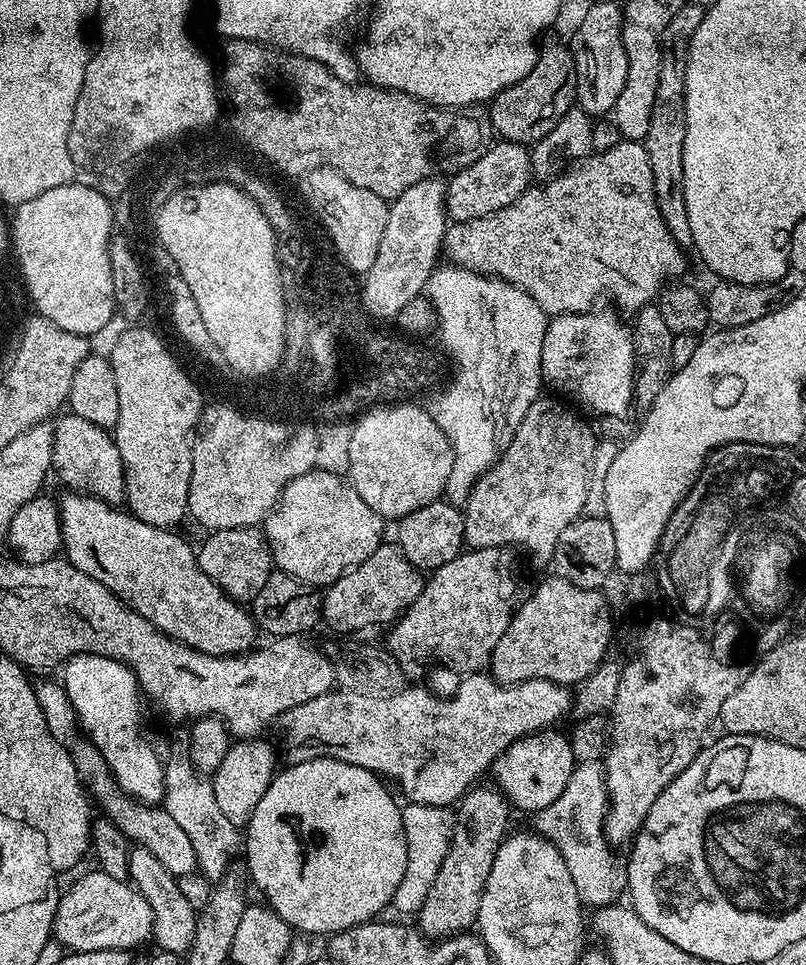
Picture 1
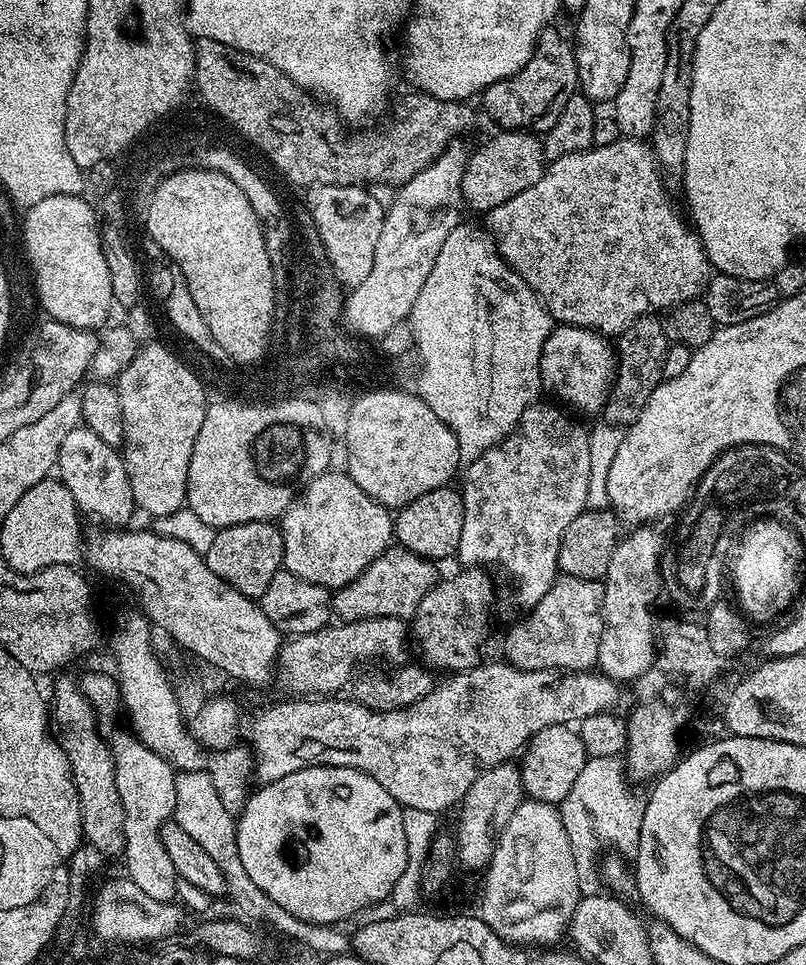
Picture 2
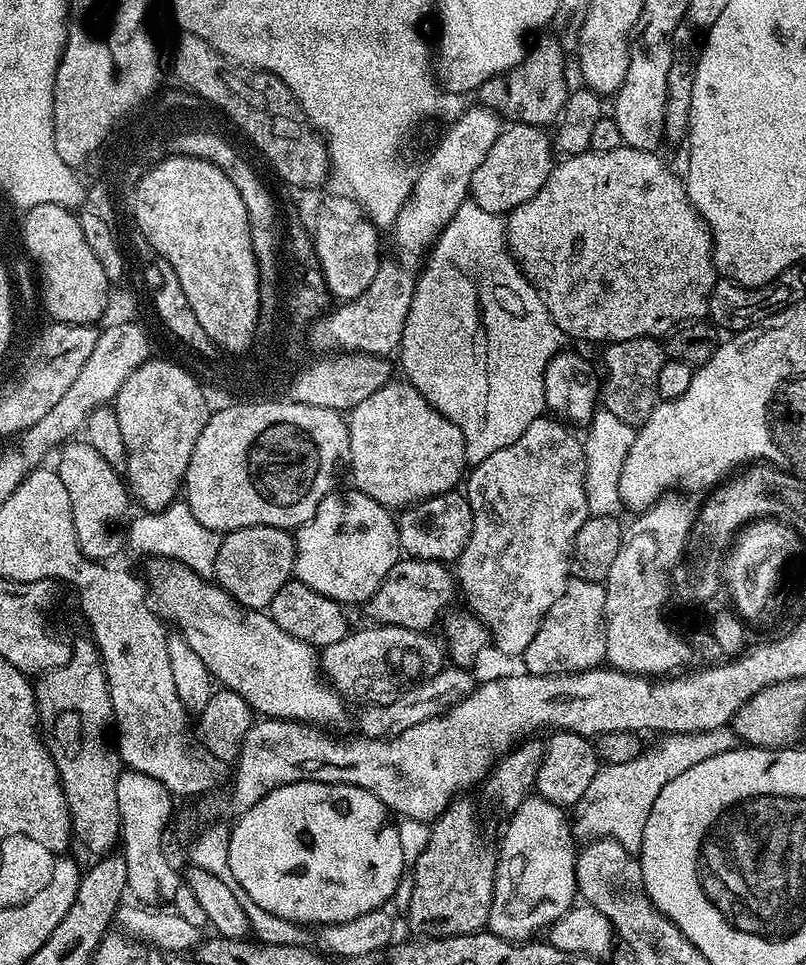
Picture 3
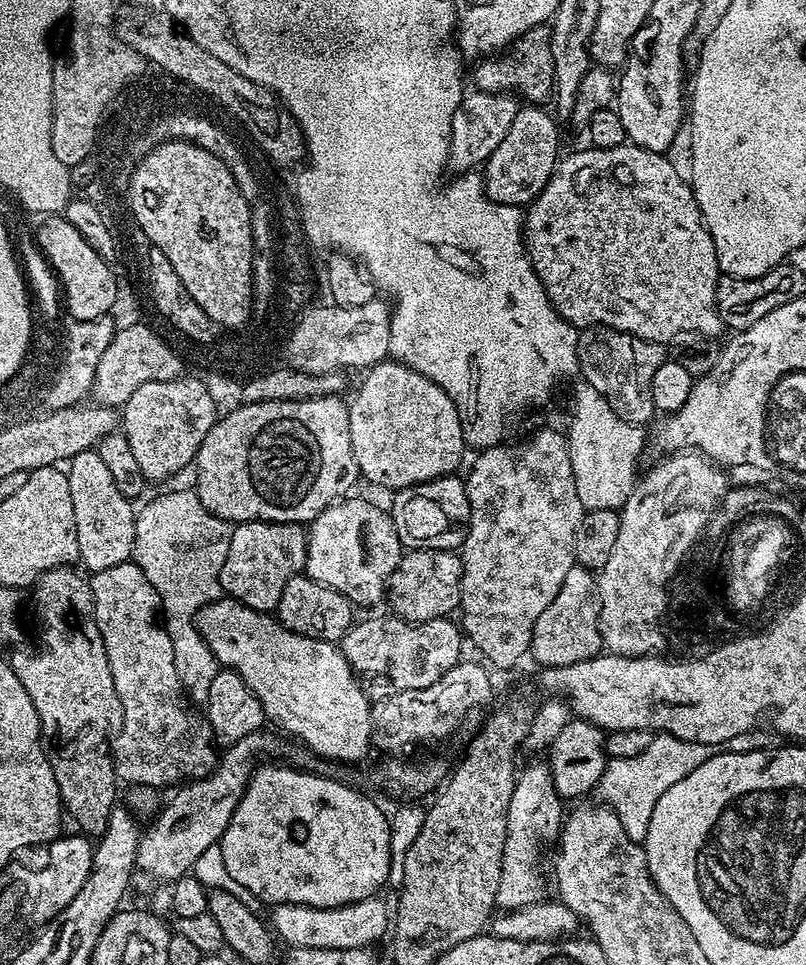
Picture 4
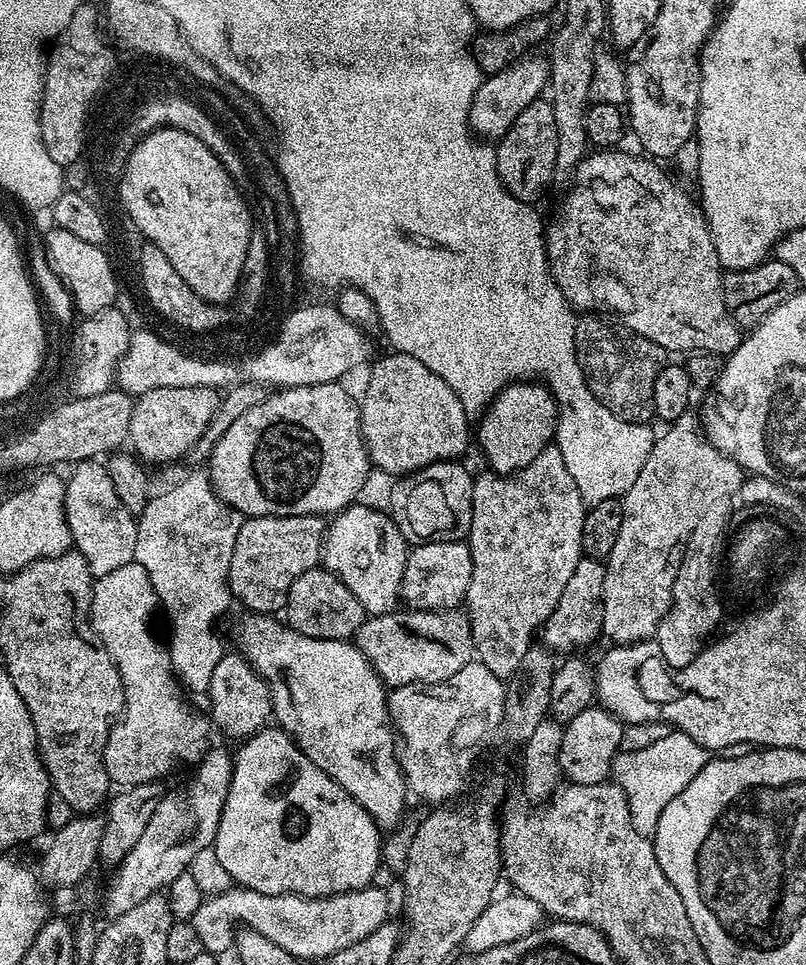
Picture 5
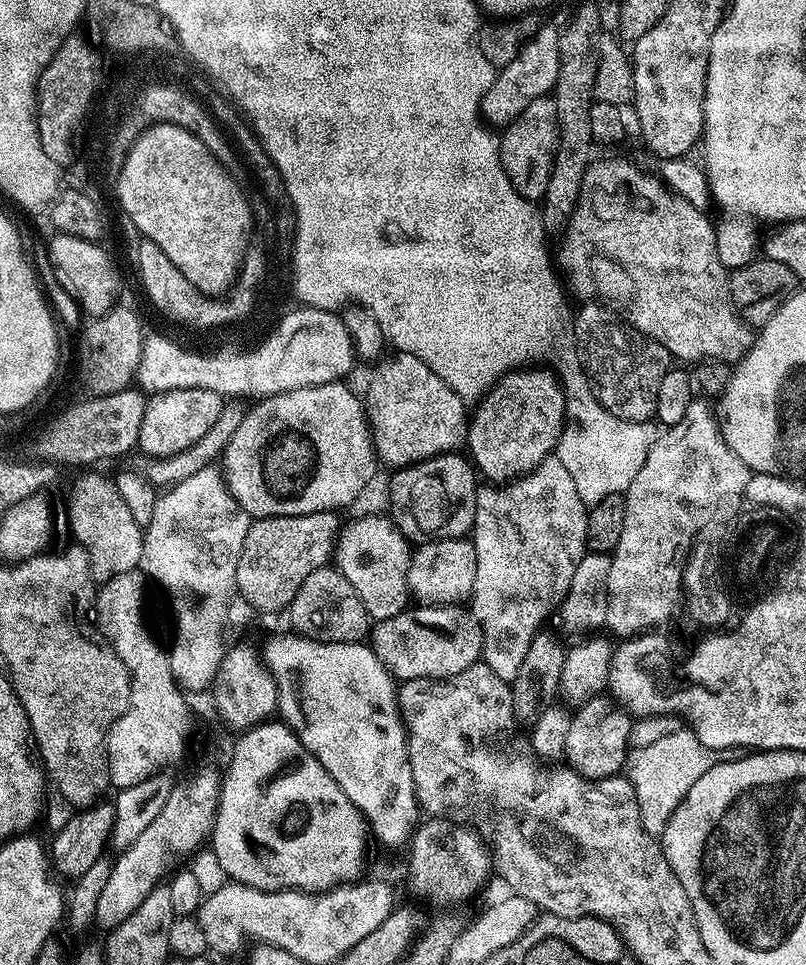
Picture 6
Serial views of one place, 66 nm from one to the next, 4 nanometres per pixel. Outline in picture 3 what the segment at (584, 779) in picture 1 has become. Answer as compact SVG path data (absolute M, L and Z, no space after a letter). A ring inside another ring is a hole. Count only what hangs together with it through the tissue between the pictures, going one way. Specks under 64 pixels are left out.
M731 726L711 728L705 732L677 732L665 735L652 749L645 751L632 762L604 764L597 767L594 780L586 786L586 792L574 806L574 832L577 837L611 838L618 841L627 852L639 853L642 846L642 830L646 830L646 818L650 818L650 806L662 792L668 780L690 770L706 758L737 747L738 737Z

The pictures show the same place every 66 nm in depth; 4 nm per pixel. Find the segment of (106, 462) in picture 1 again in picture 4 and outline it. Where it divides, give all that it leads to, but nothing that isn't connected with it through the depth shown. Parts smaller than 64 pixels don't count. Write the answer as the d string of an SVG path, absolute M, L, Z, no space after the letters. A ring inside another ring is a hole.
M89 450L74 454L71 460L67 461L66 471L70 482L70 502L74 502L79 563L85 564L89 573L129 563L136 525L134 504L122 495L118 486L114 486L114 477L103 464L99 451Z

